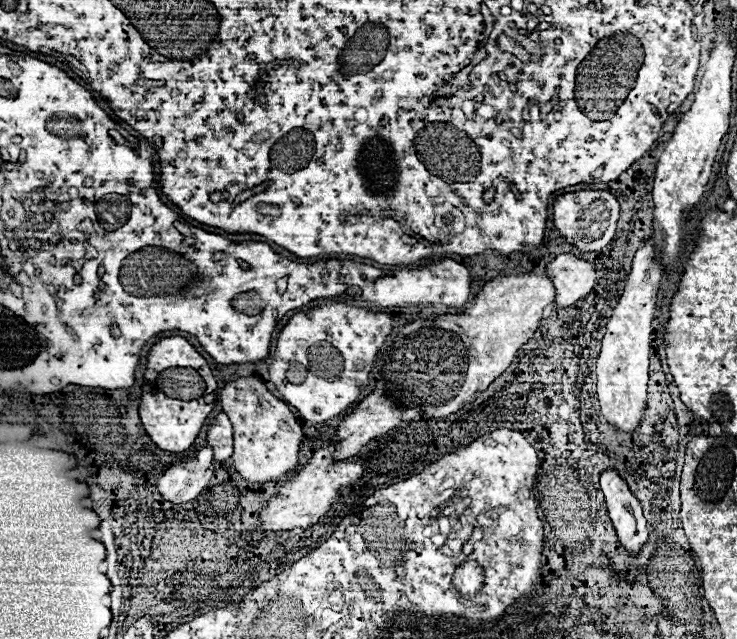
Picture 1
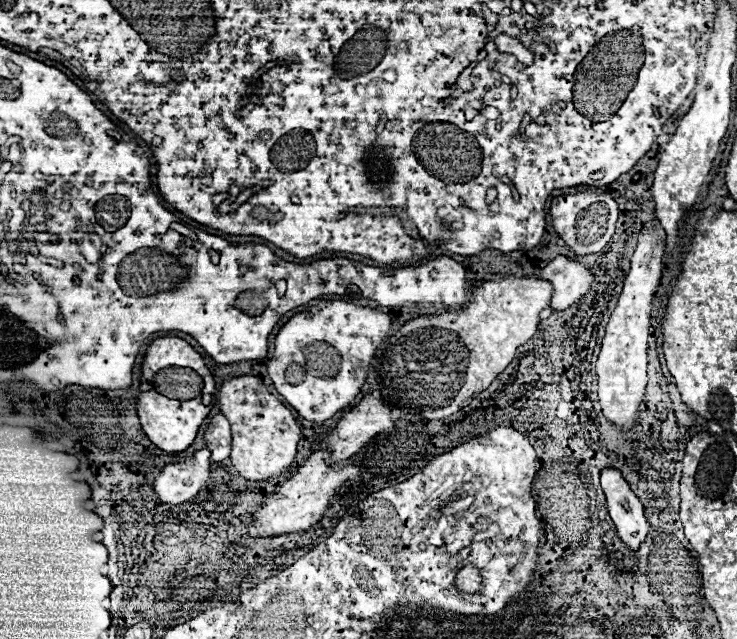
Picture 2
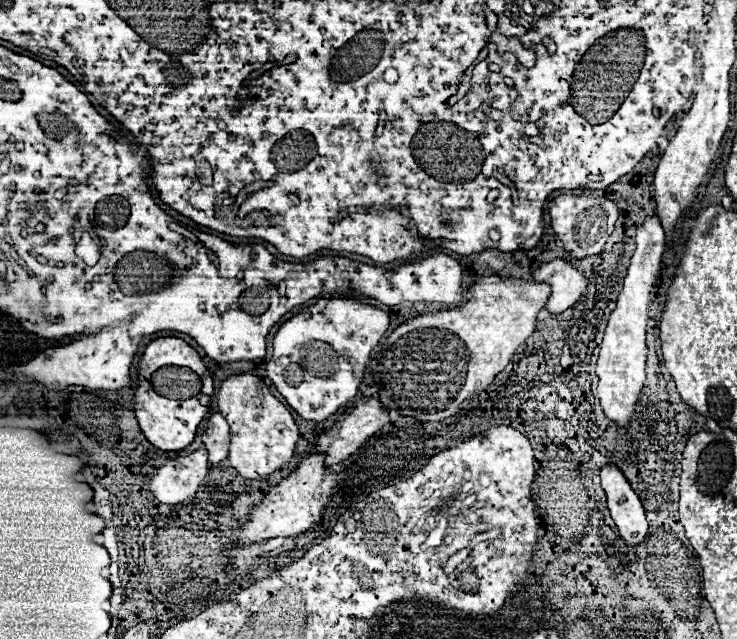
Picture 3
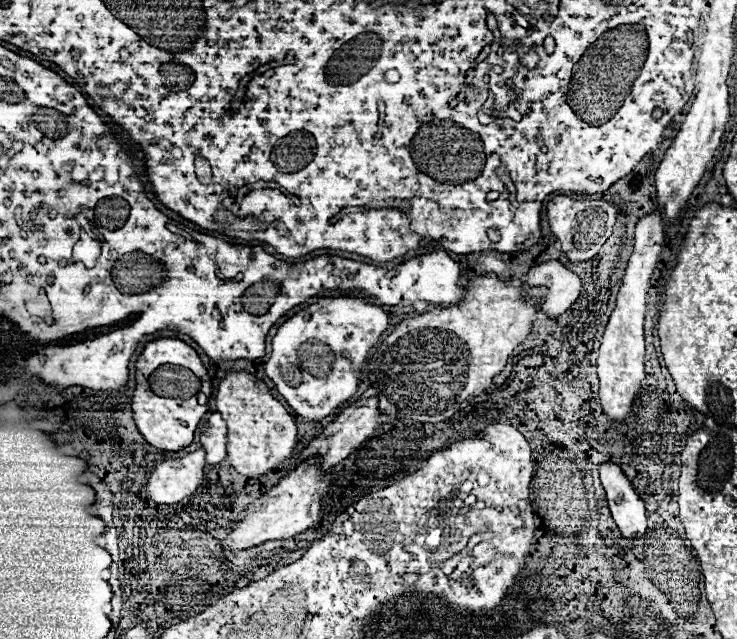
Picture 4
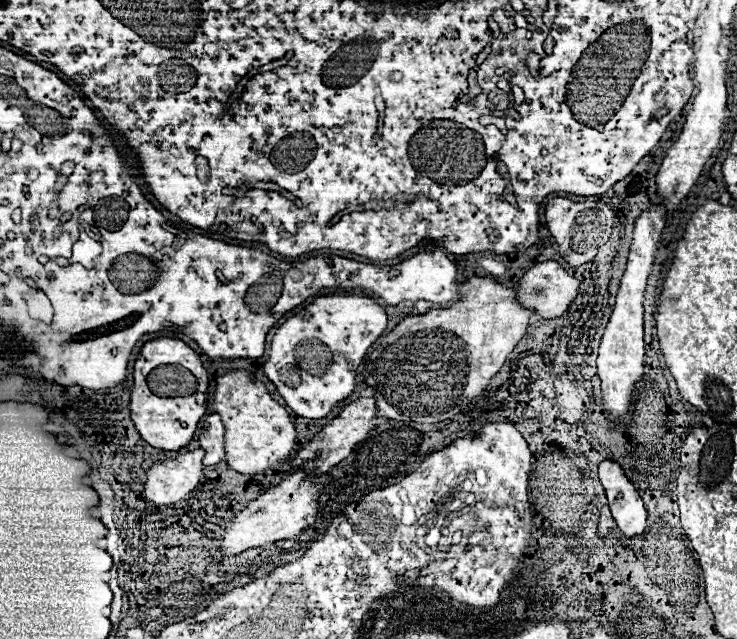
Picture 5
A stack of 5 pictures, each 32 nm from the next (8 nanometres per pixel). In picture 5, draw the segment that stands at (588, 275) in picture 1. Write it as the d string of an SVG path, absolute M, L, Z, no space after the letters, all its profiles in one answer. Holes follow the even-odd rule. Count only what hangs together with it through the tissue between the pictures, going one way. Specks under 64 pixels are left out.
M548 260L532 266L518 284L520 304L532 308L542 318L558 318L576 300L580 282L558 262Z

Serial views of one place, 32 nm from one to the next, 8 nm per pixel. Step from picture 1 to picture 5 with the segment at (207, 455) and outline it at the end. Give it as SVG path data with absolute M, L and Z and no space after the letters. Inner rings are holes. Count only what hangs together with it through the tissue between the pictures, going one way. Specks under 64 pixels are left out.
M196 448L178 458L156 462L148 470L146 500L154 504L174 504L188 496L202 478L204 450Z

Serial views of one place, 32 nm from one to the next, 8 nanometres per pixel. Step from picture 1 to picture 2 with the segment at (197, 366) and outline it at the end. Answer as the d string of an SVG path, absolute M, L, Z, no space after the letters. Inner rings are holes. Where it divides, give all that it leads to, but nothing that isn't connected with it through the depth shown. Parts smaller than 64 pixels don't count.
M168 336L168 338L158 338L148 346L148 352L142 362L142 372L146 368L162 370L170 366L190 367L200 376L204 377L203 394L215 394L216 383L211 372L206 368L204 358L182 338L178 336Z

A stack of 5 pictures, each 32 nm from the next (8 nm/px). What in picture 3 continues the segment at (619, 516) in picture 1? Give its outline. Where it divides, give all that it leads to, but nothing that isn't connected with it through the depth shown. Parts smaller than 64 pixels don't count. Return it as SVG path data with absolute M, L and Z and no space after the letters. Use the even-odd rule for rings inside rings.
M604 466L600 470L600 478L608 498L608 510L618 526L620 538L630 546L638 546L648 534L648 522L640 498L616 466Z

